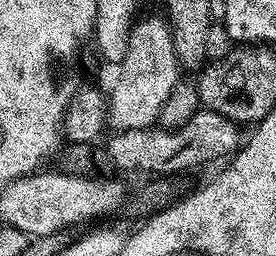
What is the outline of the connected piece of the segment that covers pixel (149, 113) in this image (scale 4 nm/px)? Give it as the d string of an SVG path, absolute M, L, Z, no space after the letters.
M142 16L131 31L127 55L122 59L113 93L108 94L109 118L114 130L147 129L158 124L163 103L171 95L171 87L182 76L183 70L175 51L173 30L164 16Z

